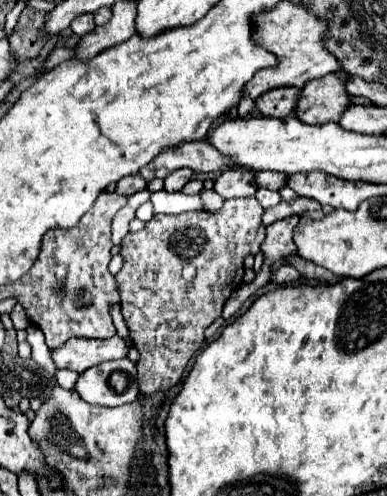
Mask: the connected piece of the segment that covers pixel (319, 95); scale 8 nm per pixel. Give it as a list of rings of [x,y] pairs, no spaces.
[[[330,73],[320,79],[312,79],[300,93],[296,115],[304,123],[328,123],[338,121],[342,111],[350,105],[350,93],[346,91],[348,73]]]

